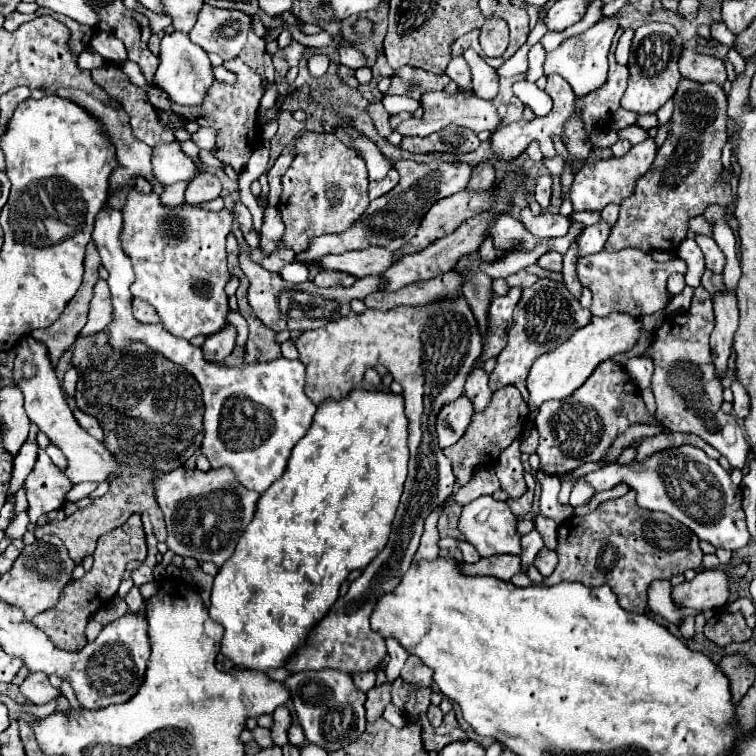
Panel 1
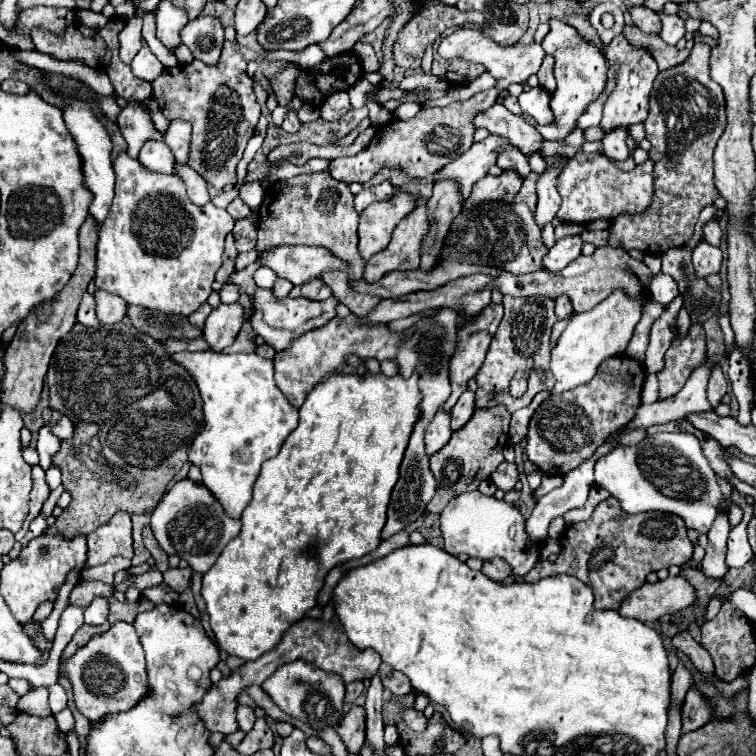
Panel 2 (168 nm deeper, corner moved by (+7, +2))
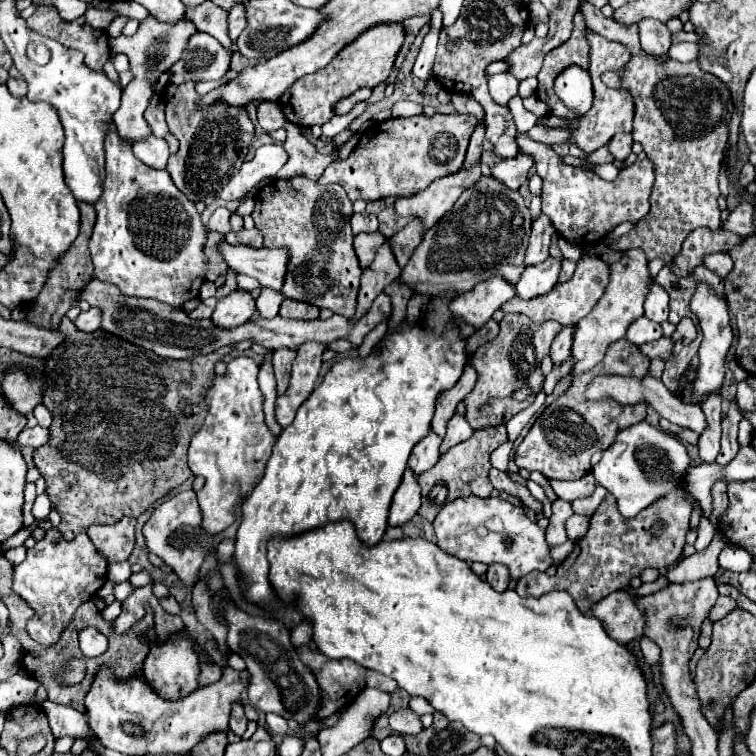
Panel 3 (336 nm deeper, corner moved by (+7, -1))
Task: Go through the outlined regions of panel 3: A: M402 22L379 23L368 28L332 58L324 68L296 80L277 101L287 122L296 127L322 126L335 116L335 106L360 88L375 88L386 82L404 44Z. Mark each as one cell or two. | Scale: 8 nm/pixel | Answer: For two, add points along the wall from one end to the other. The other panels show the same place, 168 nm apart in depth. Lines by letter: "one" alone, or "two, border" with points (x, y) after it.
A: one

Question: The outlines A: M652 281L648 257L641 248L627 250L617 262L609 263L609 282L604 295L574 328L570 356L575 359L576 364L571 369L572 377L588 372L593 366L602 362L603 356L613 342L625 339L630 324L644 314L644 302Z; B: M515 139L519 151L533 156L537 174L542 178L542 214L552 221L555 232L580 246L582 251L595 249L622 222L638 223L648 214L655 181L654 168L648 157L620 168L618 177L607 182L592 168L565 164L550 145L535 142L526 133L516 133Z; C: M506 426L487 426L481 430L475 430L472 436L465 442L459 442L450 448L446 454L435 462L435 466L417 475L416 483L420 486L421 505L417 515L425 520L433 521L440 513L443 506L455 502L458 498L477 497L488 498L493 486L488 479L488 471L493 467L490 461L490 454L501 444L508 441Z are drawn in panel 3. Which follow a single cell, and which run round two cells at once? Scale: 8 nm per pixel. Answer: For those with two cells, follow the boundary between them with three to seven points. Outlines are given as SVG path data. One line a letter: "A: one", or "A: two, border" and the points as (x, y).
A: one
B: one
C: one

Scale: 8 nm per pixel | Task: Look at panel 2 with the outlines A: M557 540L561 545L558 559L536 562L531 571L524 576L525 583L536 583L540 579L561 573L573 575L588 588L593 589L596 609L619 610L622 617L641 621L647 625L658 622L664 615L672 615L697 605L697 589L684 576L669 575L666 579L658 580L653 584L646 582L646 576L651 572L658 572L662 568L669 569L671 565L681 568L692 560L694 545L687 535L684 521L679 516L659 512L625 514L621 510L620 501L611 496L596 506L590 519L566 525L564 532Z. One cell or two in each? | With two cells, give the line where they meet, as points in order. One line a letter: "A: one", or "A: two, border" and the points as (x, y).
A: two, border (645, 581), (620, 604), (619, 610)

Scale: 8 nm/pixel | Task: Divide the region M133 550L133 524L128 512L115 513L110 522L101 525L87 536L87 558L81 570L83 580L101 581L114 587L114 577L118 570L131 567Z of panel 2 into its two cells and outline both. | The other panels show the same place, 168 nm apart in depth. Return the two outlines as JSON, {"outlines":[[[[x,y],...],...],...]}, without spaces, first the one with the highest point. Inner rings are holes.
{"outlines":[[[[115,513],[110,522],[88,534],[85,569],[104,565],[113,557],[132,558],[133,555],[131,514]]],[[[113,557],[104,565],[81,570],[83,580],[101,581],[114,587],[114,577],[118,570],[131,567],[131,558]]]]}

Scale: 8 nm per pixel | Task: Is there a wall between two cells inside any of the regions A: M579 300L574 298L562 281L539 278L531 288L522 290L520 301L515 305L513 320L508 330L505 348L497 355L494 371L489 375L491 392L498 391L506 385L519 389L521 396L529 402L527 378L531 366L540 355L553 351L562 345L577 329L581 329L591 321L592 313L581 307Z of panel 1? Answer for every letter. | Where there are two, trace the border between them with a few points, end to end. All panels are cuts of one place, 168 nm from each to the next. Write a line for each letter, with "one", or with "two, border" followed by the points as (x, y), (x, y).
A: one

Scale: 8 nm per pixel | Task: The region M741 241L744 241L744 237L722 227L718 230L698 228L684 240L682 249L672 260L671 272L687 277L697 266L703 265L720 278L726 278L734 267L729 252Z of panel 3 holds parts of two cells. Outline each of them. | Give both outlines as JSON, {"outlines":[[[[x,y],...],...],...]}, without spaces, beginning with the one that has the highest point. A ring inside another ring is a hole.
{"outlines":[[[[722,227],[718,230],[698,228],[684,240],[682,249],[672,260],[671,272],[674,275],[687,277],[697,266],[703,265],[706,256],[729,253],[732,248],[739,246],[741,241],[744,241],[744,237],[723,230]]],[[[715,253],[706,256],[703,266],[712,270],[713,274],[717,274],[720,278],[726,278],[732,272],[734,263],[729,253]]]]}

